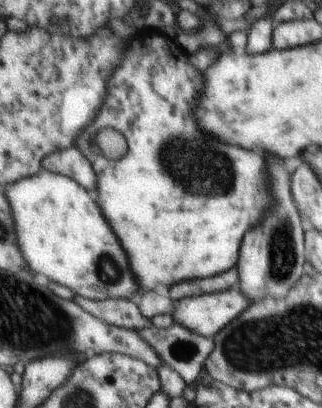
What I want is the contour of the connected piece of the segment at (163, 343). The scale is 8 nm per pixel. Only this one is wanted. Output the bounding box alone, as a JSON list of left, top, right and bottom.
[137,323,213,386]

